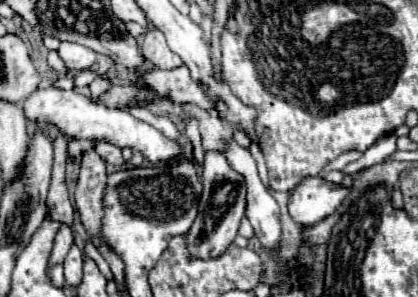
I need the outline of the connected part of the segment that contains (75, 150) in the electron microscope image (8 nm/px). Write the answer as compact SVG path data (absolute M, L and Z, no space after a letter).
M67 138L67 156L73 162L81 162L83 154L89 150L95 150L97 140L79 140L79 138Z

